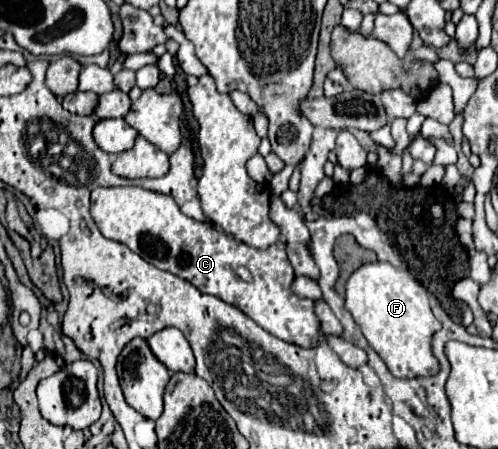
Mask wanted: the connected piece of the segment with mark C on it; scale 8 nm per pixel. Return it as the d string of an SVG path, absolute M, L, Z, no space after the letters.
M138 186L94 188L92 218L102 236L128 246L156 268L188 280L200 292L218 296L240 308L276 338L300 348L318 346L318 338L322 336L320 318L314 312L314 300L300 298L292 292L294 270L288 262L284 242L276 242L266 250L252 248L210 224L184 216L172 196Z

